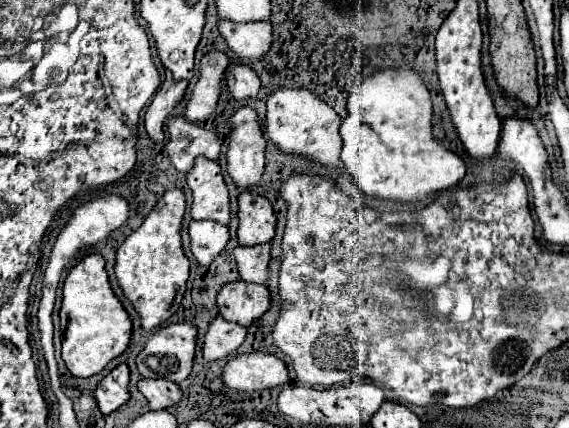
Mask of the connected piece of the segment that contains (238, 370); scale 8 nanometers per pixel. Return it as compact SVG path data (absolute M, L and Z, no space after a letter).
M249 353L231 359L225 365L223 381L227 387L237 391L261 391L281 387L289 381L287 367L275 355Z

